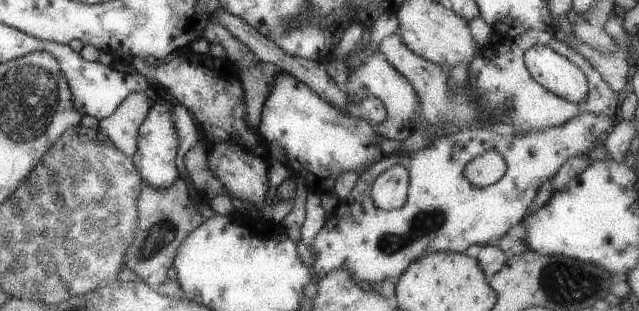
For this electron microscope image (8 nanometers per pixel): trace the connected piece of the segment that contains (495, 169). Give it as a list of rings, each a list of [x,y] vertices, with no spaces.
[[[490,150],[472,158],[464,166],[463,174],[473,186],[484,187],[499,180],[505,171],[504,158],[496,150]]]

